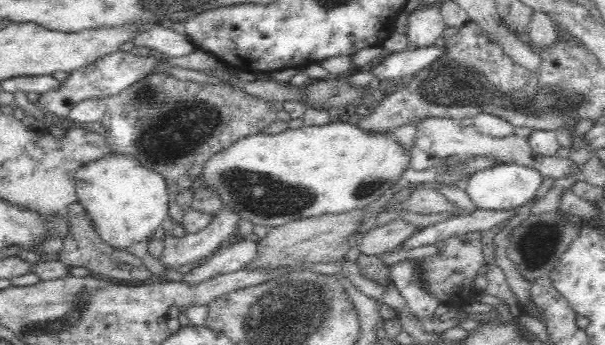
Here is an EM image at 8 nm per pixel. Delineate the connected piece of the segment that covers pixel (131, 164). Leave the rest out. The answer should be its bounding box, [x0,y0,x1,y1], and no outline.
[74,153,171,248]

